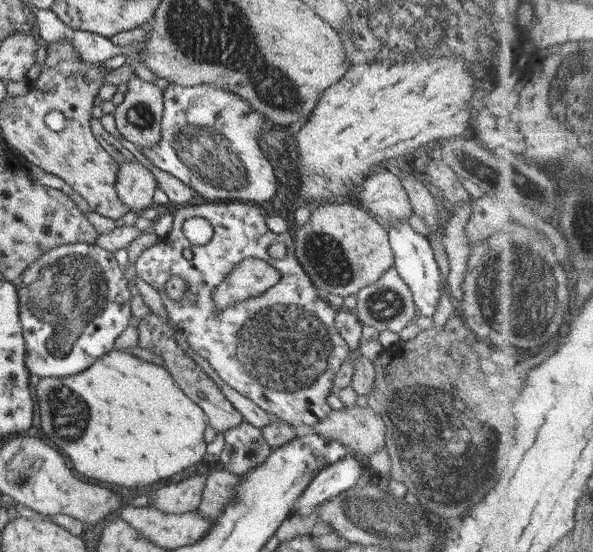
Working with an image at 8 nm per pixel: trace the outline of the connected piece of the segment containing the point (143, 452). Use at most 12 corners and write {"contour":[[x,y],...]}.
{"contour":[[111,350],[39,378],[39,427],[79,475],[145,487],[205,455],[163,367]]}

